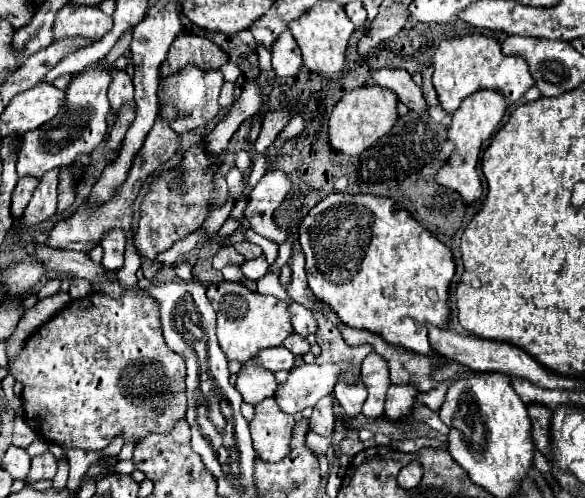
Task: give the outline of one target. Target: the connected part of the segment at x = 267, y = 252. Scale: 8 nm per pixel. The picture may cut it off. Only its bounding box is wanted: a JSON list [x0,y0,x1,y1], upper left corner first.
[246,230,278,262]

